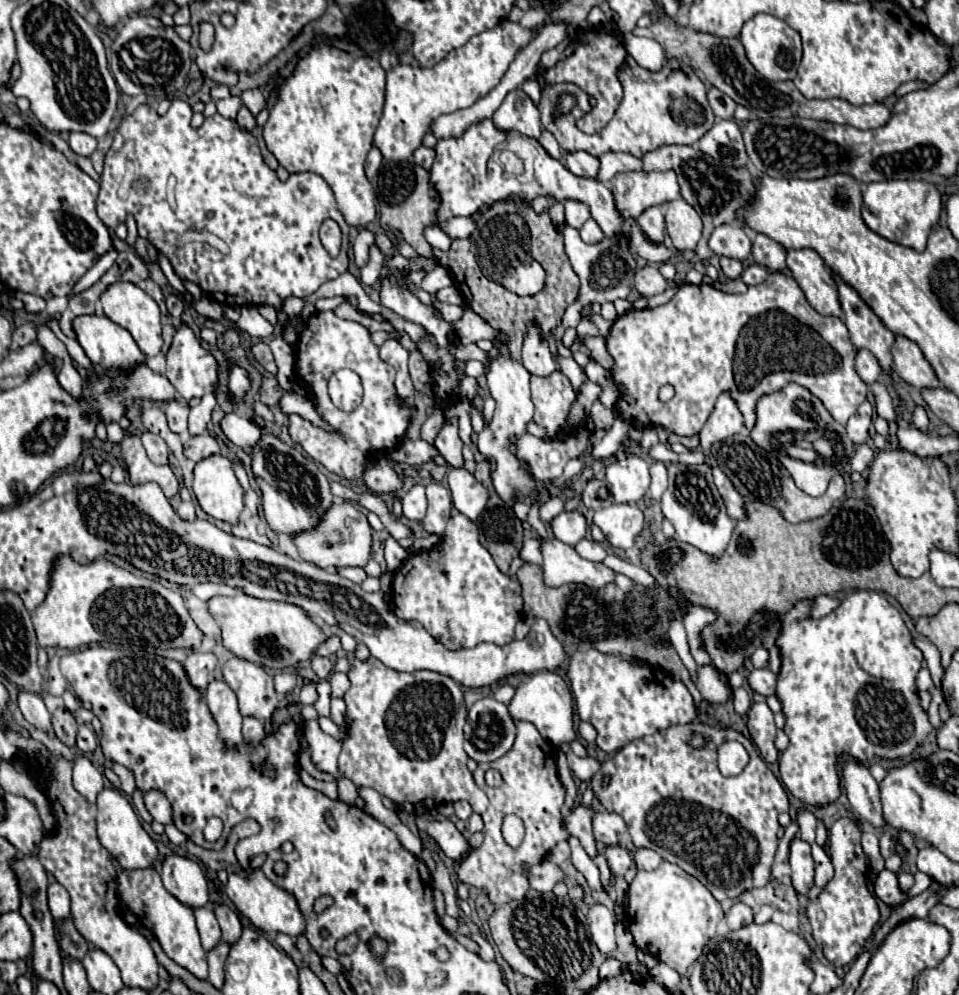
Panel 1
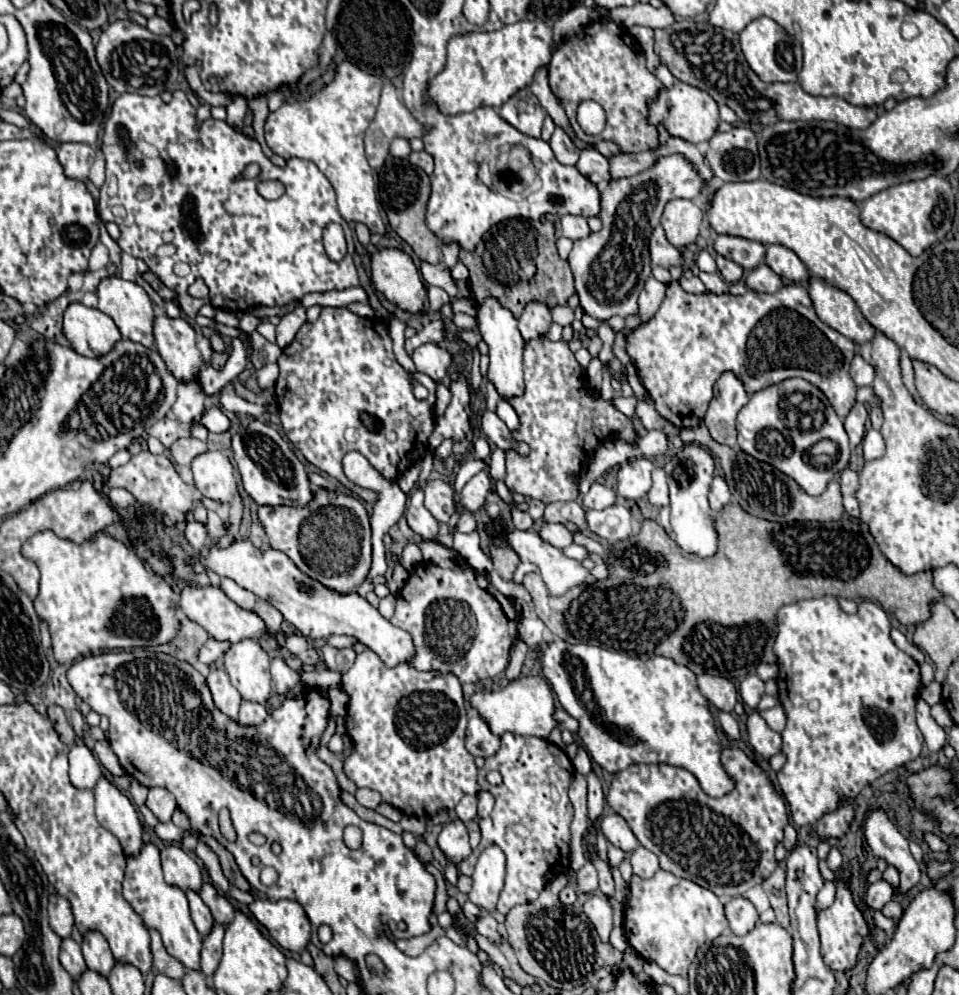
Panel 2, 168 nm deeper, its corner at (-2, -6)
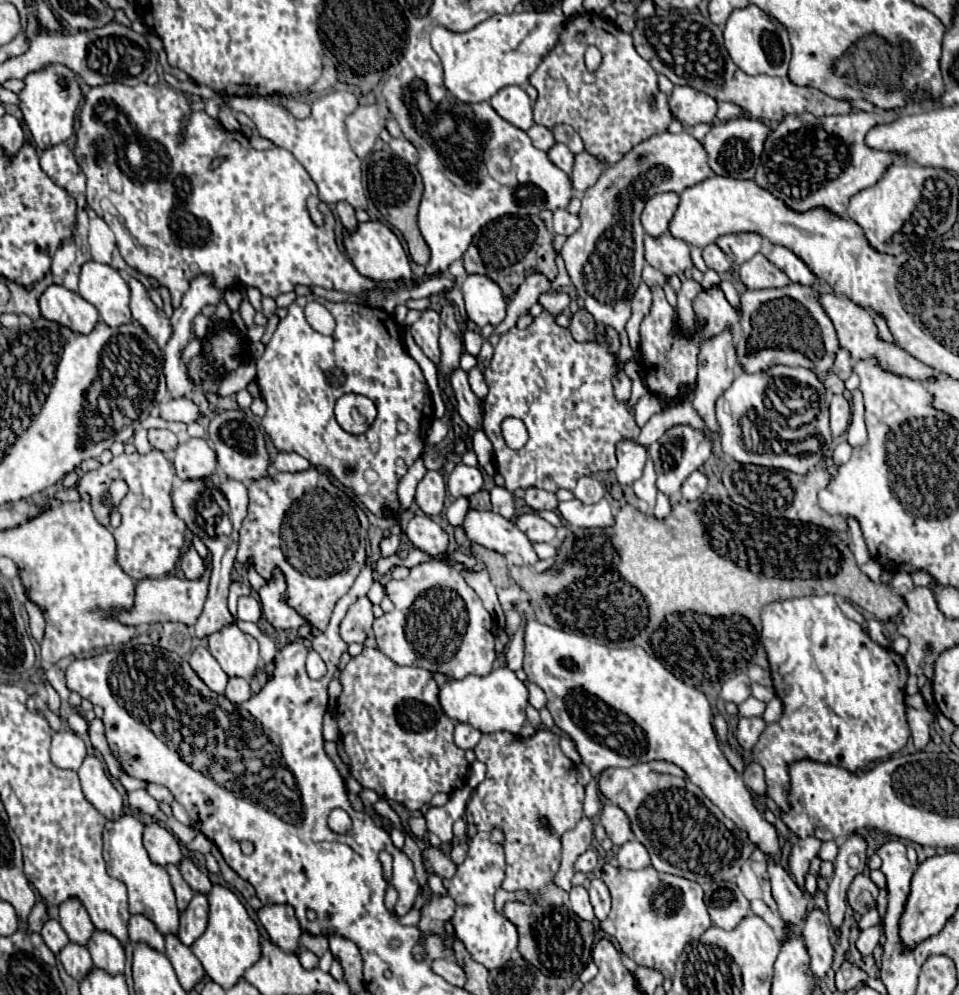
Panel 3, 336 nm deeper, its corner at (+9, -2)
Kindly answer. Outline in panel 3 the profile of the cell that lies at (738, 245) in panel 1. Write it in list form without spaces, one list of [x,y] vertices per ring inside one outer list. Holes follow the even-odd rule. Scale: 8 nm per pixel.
[[[729,233],[729,235],[721,235],[715,243],[725,251],[725,255],[733,261],[733,263],[745,263],[747,259],[751,259],[755,253],[759,253],[761,249],[761,241],[763,237],[759,233]]]

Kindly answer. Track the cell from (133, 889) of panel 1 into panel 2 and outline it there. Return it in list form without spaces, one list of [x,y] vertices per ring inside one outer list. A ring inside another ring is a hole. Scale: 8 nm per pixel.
[[[146,843],[138,857],[128,857],[122,895],[130,903],[130,907],[142,917],[144,925],[148,929],[156,929],[162,935],[162,943],[164,943],[168,955],[178,959],[186,969],[200,971],[202,937],[198,935],[198,931],[192,923],[186,893],[178,887],[170,887],[164,883],[162,865],[160,865],[160,851],[156,845]]]

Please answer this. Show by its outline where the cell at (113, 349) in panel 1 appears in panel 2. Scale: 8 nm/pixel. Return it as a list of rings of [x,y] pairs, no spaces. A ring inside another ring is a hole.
[[[72,303],[64,311],[64,335],[74,351],[86,357],[106,355],[122,339],[116,323],[106,313],[82,303]]]

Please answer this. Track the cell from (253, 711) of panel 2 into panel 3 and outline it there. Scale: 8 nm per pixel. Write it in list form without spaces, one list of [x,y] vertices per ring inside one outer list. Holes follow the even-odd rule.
[[[229,679],[227,689],[225,689],[225,697],[231,703],[243,703],[243,701],[247,701],[251,697],[249,683],[245,679]]]

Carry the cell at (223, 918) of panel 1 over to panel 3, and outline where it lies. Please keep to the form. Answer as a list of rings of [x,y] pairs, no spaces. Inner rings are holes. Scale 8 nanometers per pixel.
[[[183,857],[183,859],[181,859],[179,869],[181,869],[183,879],[189,883],[189,887],[191,887],[193,891],[199,891],[199,893],[205,893],[205,895],[209,893],[209,889],[211,889],[209,877],[203,875],[203,873],[195,867],[195,863],[193,863],[189,857]]]

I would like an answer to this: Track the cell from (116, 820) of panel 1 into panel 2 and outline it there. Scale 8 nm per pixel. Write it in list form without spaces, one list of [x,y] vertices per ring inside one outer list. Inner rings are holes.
[[[102,777],[94,787],[96,797],[96,817],[114,837],[118,837],[124,853],[138,855],[142,851],[142,825],[130,799],[118,791],[106,777]]]

